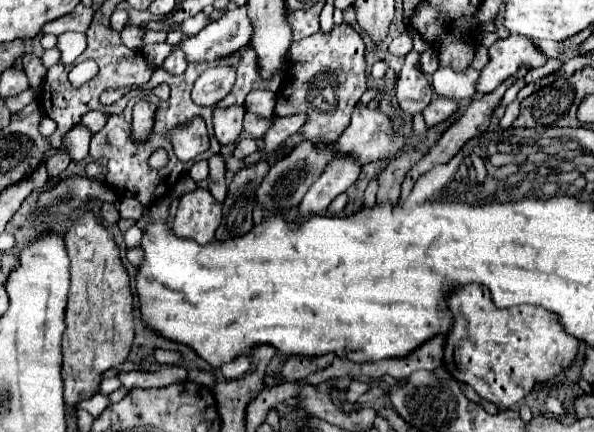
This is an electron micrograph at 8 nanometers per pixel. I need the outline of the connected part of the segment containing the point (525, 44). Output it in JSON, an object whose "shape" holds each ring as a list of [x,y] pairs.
{"shape":[[[511,34],[509,38],[497,40],[489,48],[489,62],[481,70],[475,90],[481,94],[493,92],[503,80],[513,76],[521,64],[527,64],[529,68],[537,68],[545,62],[547,56],[543,56],[527,36]]]}

